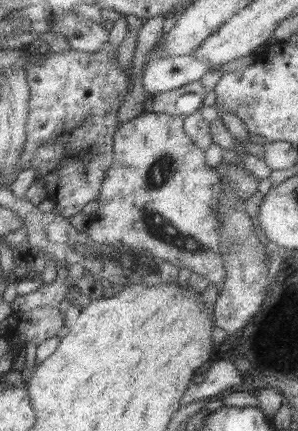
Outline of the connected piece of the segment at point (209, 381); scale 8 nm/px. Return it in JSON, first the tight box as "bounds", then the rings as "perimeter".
{"bounds":[179,361,244,406],"perimeter":[[[228,361],[212,362],[201,383],[190,383],[187,386],[186,392],[179,399],[179,405],[187,406],[196,400],[220,395],[225,389],[240,385],[244,381],[242,375],[236,366]]]}

